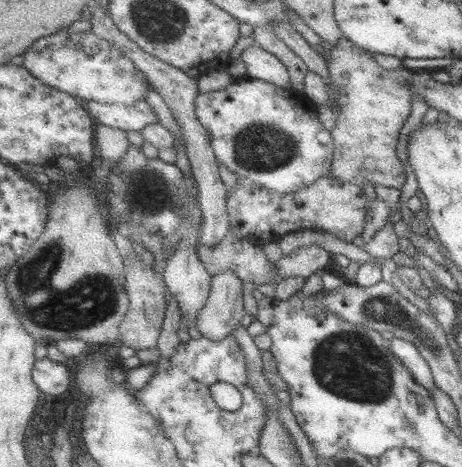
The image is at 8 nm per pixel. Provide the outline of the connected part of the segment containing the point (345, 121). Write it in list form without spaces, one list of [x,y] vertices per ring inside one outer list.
[[[341,36],[330,50],[325,52],[325,63],[328,71],[328,84],[330,98],[334,98],[331,110],[336,116],[333,128],[329,131],[333,138],[333,157],[329,175],[342,182],[350,182],[363,189],[366,182],[374,186],[387,186],[400,189],[405,175],[402,162],[395,153],[395,146],[398,142],[398,131],[403,122],[410,114],[410,102],[412,92],[410,92],[410,80],[412,72],[406,68],[396,68],[396,70],[384,70],[374,62],[372,55],[368,51],[362,50],[352,44],[347,38]]]

